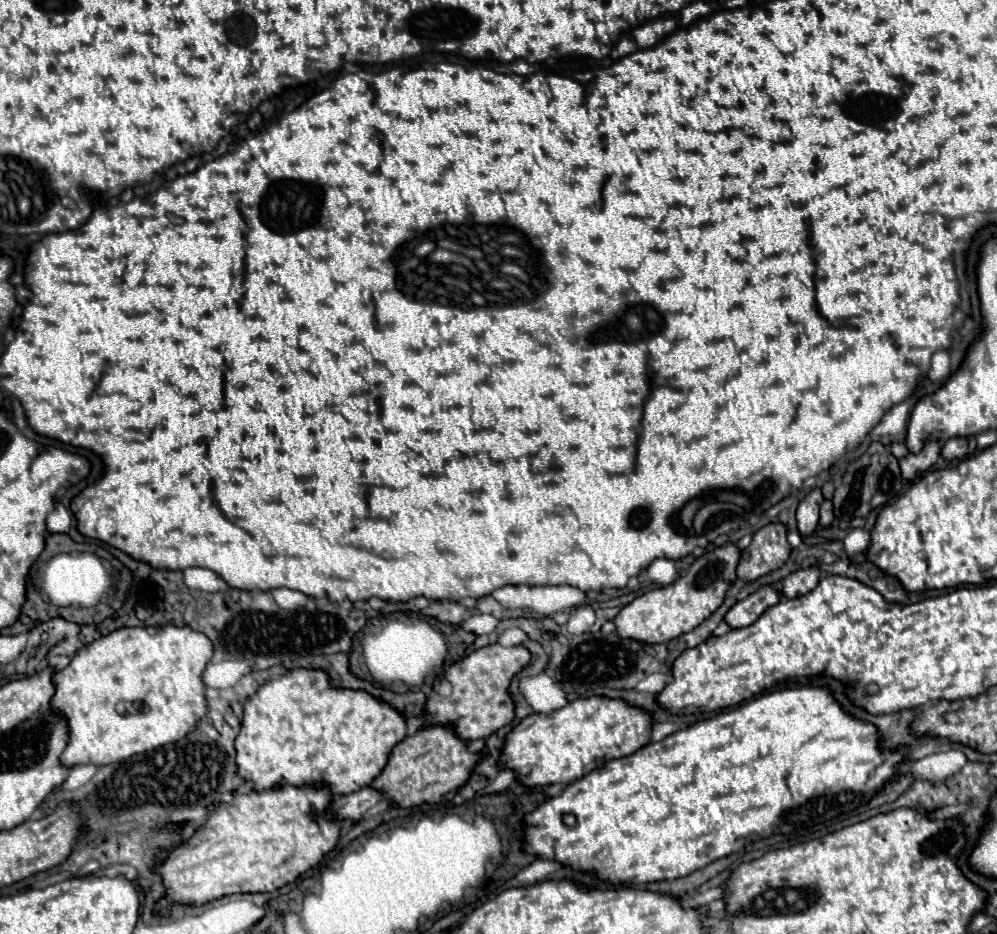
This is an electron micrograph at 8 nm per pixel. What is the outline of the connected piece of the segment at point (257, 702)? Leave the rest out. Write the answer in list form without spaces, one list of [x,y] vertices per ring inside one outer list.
[[[296,669],[284,677],[264,683],[244,703],[240,733],[236,735],[236,773],[254,785],[254,791],[276,789],[282,783],[294,787],[326,785],[332,795],[348,795],[380,775],[388,759],[388,751],[406,737],[406,723],[388,703],[374,699],[366,691],[334,689],[324,671]]]

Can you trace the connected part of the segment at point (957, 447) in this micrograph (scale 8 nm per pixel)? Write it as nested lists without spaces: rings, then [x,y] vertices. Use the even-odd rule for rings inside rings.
[[[954,437],[944,441],[940,455],[946,461],[954,461],[954,459],[964,459],[970,457],[976,451],[976,439],[974,437]]]

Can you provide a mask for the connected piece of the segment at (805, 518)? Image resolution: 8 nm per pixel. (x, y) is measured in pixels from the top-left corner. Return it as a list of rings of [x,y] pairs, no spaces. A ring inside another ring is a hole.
[[[820,489],[810,491],[798,505],[796,509],[796,521],[798,521],[798,531],[800,535],[812,535],[814,529],[818,527],[818,511],[820,503],[824,501]]]

